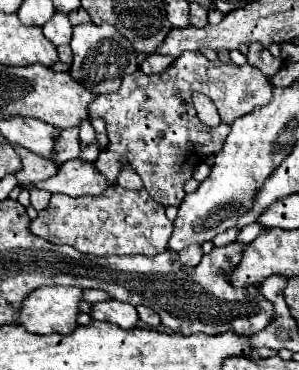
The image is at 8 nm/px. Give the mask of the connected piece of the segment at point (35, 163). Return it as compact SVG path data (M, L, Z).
M18 146L16 152L22 158L22 170L16 174L16 178L18 178L20 184L30 184L30 182L36 184L40 180L52 178L58 172L58 166L52 160L36 156L36 154L32 154L30 150L26 150L22 146Z

